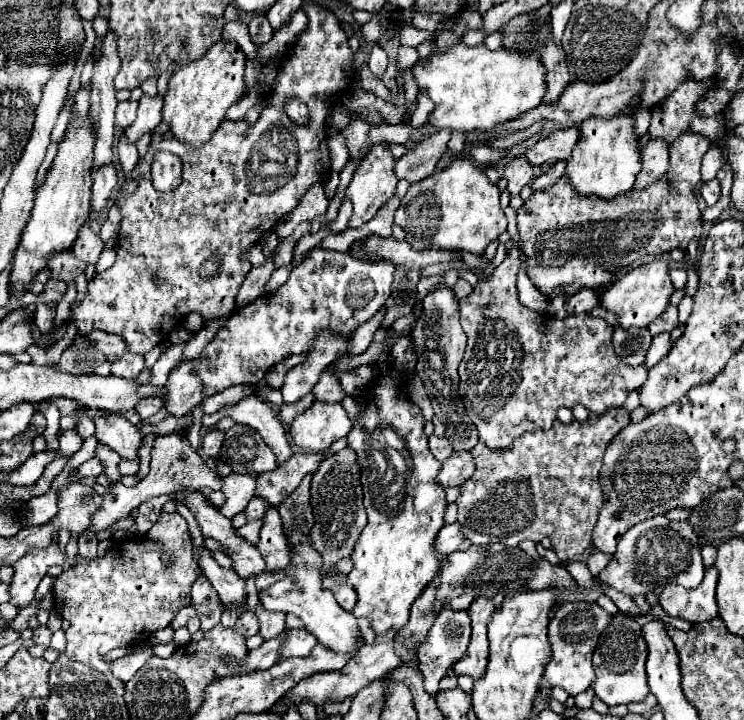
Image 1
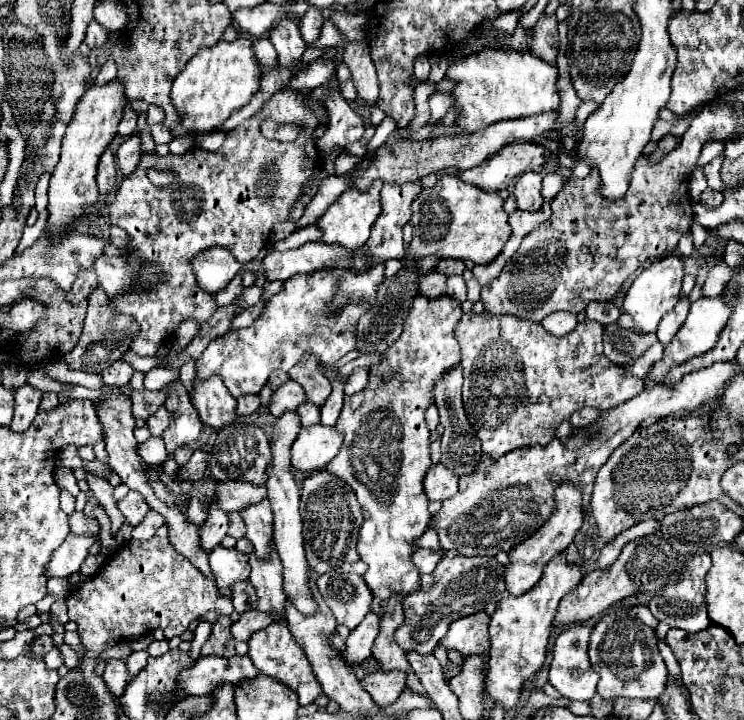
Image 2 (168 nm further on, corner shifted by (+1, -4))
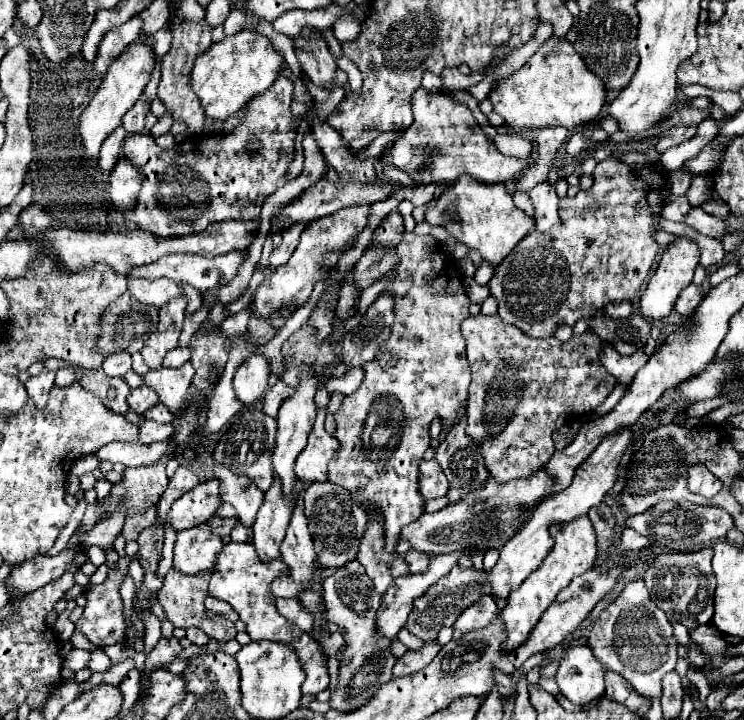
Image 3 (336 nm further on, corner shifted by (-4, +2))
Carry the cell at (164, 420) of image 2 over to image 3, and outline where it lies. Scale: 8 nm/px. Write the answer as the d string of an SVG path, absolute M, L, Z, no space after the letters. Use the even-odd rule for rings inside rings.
M145 420L139 426L139 442L141 444L153 444L159 440L167 440L167 436L173 434L173 424L159 424L153 420Z

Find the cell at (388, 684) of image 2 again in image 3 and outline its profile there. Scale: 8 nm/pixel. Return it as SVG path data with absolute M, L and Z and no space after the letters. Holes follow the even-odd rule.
M437 640L425 642L425 646L419 650L407 650L407 654L399 658L399 662L393 666L393 676L399 678L399 676L407 676L421 670L439 654L439 650L441 650L441 644Z

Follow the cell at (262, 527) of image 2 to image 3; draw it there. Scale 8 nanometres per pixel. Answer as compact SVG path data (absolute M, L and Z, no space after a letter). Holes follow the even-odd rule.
M215 463L213 466L215 478L219 480L219 494L223 502L229 502L239 512L239 520L243 526L253 526L255 514L263 504L263 492L255 488L253 480L247 476L234 473L229 468Z

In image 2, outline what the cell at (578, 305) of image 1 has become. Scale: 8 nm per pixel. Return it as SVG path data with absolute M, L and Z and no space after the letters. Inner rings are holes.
M590 302L590 306L586 306L586 318L596 320L602 326L614 324L618 316L620 316L620 310L612 302Z

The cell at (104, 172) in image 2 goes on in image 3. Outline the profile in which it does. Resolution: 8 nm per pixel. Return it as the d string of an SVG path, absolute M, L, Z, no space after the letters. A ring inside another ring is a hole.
M123 126L115 128L107 140L103 142L101 146L101 152L99 152L99 168L105 170L105 172L111 172L121 156L121 146L123 146L123 140L127 138L127 132Z

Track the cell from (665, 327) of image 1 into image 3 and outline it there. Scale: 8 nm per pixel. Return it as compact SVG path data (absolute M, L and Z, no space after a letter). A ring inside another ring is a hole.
M689 284L677 298L677 304L675 304L675 310L679 314L689 314L693 312L703 300L703 288L697 286L697 284Z

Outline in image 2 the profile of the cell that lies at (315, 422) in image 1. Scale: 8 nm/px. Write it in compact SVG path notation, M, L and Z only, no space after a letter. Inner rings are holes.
M334 426L302 428L292 444L292 466L302 472L324 468L340 450L342 434Z

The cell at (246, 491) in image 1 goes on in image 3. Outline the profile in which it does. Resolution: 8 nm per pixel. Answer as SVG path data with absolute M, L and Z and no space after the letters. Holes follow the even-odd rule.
M199 524L195 528L177 532L173 568L189 576L203 572L215 572L217 554L223 548L221 536L211 532L209 524Z

